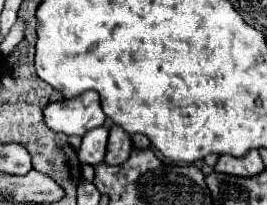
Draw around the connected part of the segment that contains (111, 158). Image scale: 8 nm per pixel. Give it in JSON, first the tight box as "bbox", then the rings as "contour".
{"bbox":[105,126,131,166],"contour":[[[113,126],[109,130],[109,144],[107,144],[107,156],[105,156],[105,162],[111,164],[111,166],[119,166],[123,164],[129,154],[131,154],[131,136],[119,128],[119,126]]]}

